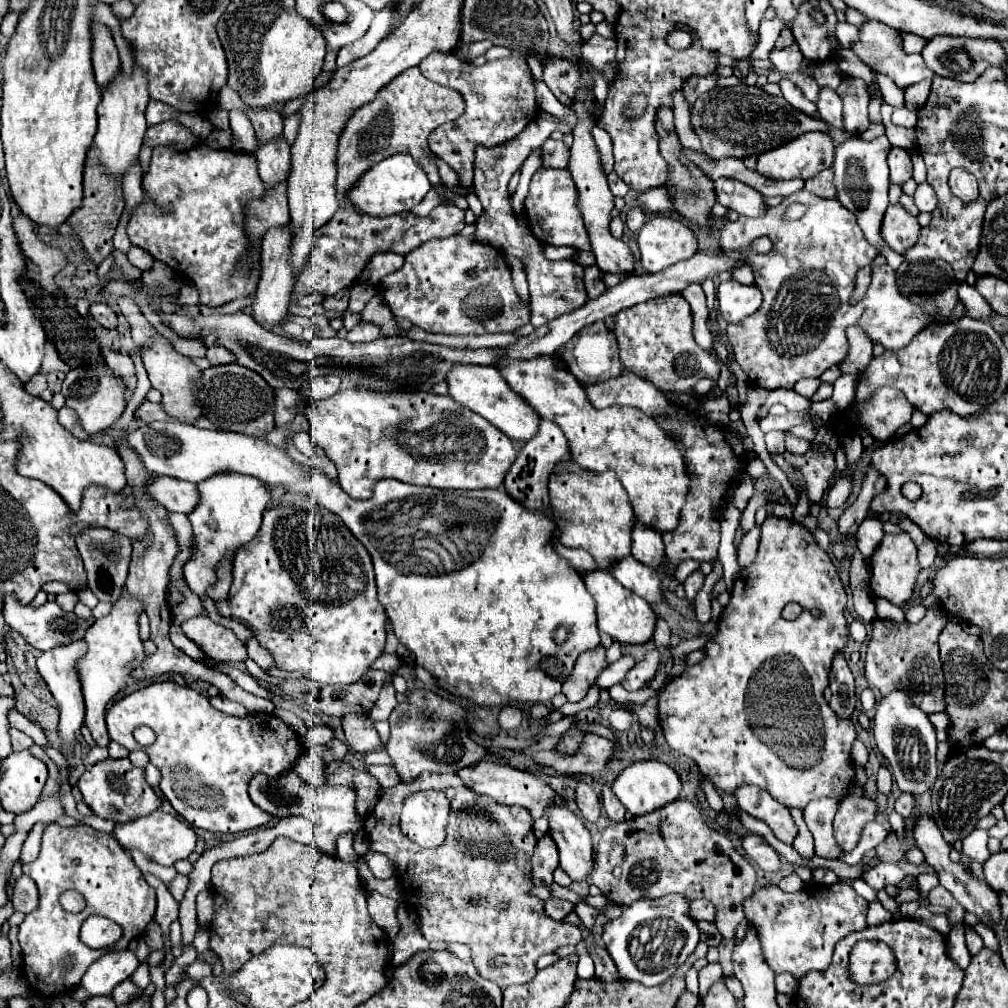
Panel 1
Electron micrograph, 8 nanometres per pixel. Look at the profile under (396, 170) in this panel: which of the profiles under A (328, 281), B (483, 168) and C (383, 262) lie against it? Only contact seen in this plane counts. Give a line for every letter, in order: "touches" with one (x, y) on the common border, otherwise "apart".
A: touches (377, 216)
B: apart
C: apart

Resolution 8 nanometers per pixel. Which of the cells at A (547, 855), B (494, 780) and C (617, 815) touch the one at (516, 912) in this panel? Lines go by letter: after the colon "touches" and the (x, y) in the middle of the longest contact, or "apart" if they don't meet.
A: touches (529, 862)
B: touches (469, 788)
C: apart

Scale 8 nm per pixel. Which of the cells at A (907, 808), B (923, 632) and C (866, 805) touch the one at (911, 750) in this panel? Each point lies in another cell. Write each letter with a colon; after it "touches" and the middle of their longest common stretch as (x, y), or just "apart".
A: touches (908, 793)
B: touches (909, 699)
C: apart

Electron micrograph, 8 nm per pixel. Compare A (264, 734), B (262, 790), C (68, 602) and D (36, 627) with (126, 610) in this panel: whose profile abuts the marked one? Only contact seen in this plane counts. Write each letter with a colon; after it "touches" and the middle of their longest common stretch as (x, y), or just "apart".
A: touches (105, 721)
B: apart
C: apart
D: touches (86, 631)

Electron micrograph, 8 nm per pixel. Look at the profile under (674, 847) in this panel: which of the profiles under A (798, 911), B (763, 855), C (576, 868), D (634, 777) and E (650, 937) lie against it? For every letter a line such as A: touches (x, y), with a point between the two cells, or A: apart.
A: touches (743, 906)
B: touches (751, 863)
C: touches (595, 861)
D: touches (654, 809)
E: touches (658, 897)

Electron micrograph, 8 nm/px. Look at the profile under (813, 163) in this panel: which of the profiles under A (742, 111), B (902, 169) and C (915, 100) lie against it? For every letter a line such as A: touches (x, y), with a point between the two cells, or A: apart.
A: touches (792, 139)
B: apart
C: apart

